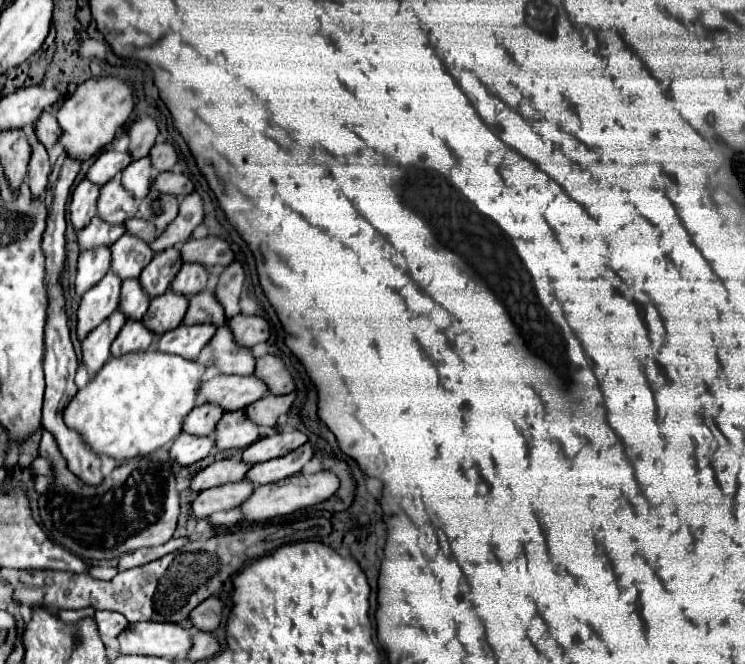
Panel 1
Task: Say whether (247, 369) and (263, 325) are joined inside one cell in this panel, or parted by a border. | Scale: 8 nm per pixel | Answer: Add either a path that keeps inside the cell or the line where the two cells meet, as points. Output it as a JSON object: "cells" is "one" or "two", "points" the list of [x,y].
{"cells":"two","points":[[227,321],[229,323],[229,326],[231,327],[231,330],[233,331],[235,340],[241,346],[252,348]]}

